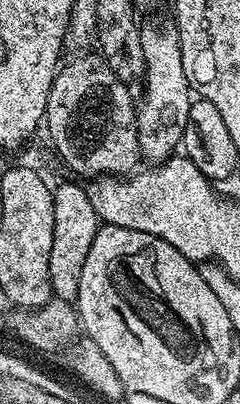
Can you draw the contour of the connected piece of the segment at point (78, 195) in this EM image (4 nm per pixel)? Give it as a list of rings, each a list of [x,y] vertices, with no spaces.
[[[82,183],[55,184],[53,188],[53,250],[49,254],[49,272],[51,290],[56,300],[79,299],[81,286],[81,269],[85,266],[85,257],[93,246],[93,238],[97,238],[101,221],[97,210],[93,210],[93,202],[89,202],[89,194]]]

